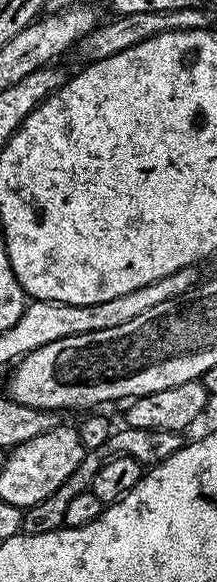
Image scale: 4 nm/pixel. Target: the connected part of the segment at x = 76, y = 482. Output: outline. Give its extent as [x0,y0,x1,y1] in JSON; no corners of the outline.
[20,425,182,534]

